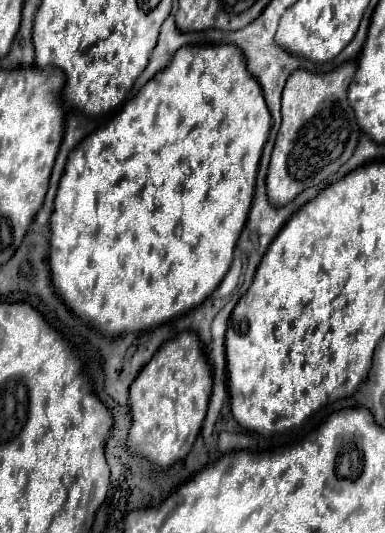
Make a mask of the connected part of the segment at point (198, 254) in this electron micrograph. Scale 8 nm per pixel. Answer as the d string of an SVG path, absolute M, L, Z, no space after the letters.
M188 45L188 47L182 47L180 51L176 51L172 63L160 73L156 73L140 91L136 97L132 97L124 107L119 111L104 127L90 133L68 157L68 163L66 163L66 169L64 169L64 175L60 179L60 185L58 185L58 193L56 193L56 201L54 201L54 213L52 213L52 219L50 219L50 253L48 253L48 265L50 265L50 277L52 277L52 285L54 289L58 291L58 295L64 299L64 303L84 321L88 323L90 327L102 331L106 337L120 337L124 333L140 333L140 331L146 331L146 329L152 329L152 327L158 327L174 317L178 317L180 313L192 309L192 307L198 307L218 285L220 281L224 279L226 271L230 269L230 263L232 263L232 253L234 253L234 247L236 247L236 241L240 237L240 231L248 219L248 211L250 211L250 205L252 205L252 197L254 197L254 185L256 185L256 171L258 171L258 161L260 161L260 155L262 155L262 147L268 139L268 133L270 133L270 123L272 123L272 117L270 117L270 111L268 111L268 105L266 105L266 99L264 99L264 93L262 93L262 87L260 83L256 81L256 77L244 67L244 55L240 55L240 49L238 47L232 47L232 45L208 45L208 47L194 47L194 45Z

